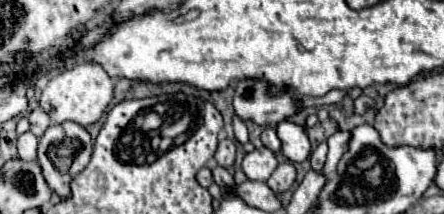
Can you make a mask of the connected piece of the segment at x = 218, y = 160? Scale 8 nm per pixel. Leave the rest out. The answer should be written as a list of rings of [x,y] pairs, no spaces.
[[[224,139],[218,143],[218,149],[214,153],[214,163],[220,165],[220,167],[226,167],[230,169],[234,165],[234,159],[236,159],[236,145],[232,139]]]

